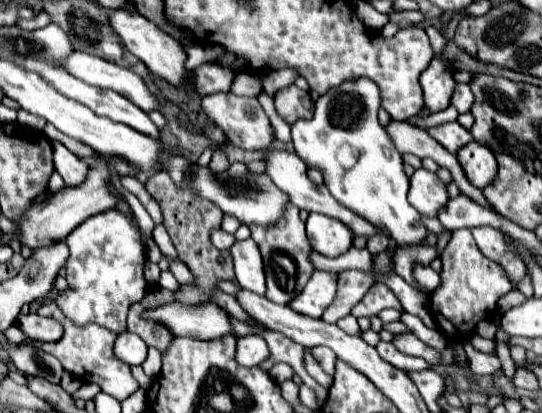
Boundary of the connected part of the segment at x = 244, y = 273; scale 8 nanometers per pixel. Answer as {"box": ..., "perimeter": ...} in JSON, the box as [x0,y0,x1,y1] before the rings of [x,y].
{"box":[230,239,266,295],"perimeter":[[[252,239],[236,241],[230,249],[234,257],[234,269],[236,269],[236,281],[240,287],[254,291],[258,295],[266,293],[266,281],[264,281],[264,267],[260,249]]]}

